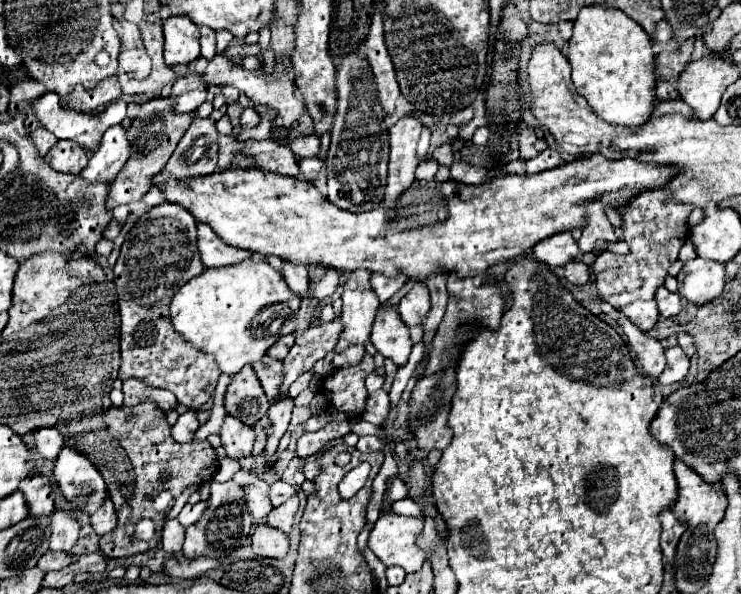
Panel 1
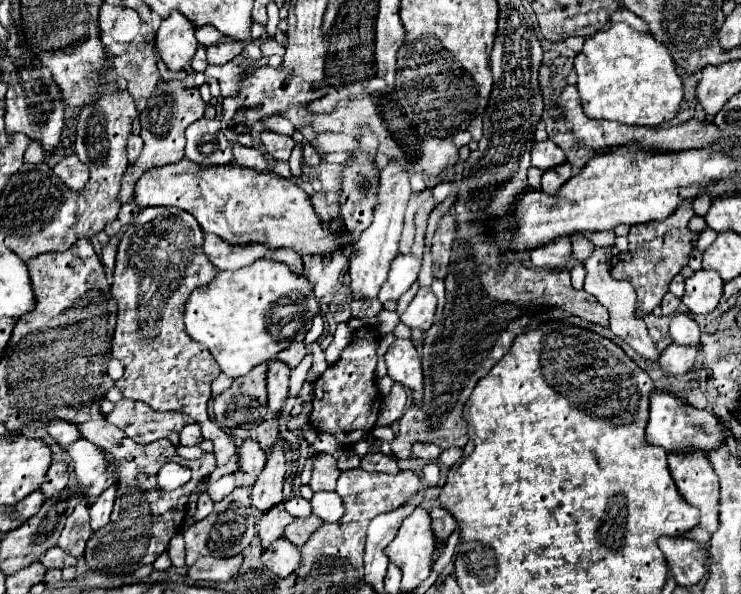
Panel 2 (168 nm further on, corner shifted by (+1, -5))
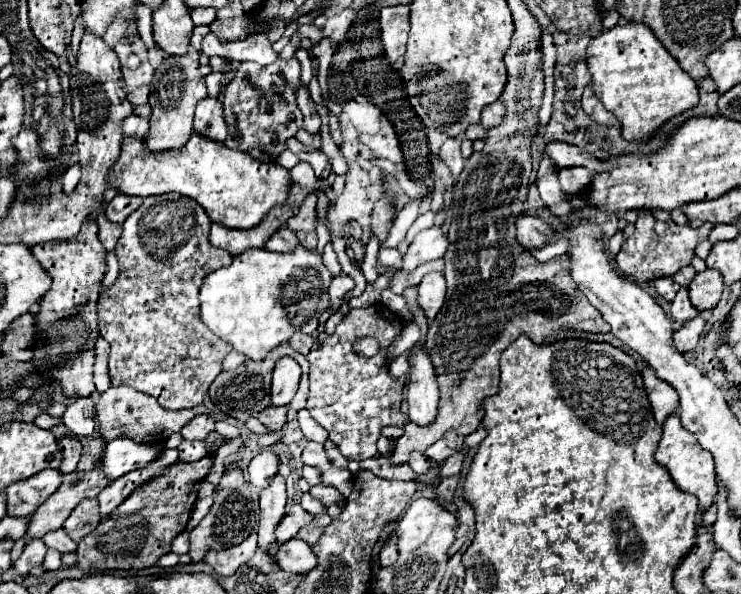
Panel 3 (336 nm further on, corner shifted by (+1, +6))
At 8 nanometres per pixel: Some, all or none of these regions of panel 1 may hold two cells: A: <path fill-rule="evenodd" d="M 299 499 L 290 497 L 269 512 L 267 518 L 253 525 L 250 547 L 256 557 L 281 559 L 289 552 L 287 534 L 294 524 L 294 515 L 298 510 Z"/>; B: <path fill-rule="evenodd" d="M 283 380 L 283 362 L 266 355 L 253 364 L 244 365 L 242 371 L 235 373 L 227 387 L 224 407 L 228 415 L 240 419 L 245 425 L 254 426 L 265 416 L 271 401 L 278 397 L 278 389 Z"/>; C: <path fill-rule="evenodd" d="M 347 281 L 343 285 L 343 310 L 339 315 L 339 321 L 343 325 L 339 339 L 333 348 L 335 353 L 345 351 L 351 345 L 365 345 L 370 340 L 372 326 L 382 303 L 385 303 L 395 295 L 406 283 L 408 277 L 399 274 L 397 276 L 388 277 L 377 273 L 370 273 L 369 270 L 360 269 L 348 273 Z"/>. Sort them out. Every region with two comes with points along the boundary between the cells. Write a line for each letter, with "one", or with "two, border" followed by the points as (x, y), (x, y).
A: two, border (264, 519), (267, 525), (282, 530), (286, 534)
B: two, border (251, 364), (250, 366), (264, 393), (271, 400)
C: two, border (372, 274), (368, 280), (372, 291), (381, 303)

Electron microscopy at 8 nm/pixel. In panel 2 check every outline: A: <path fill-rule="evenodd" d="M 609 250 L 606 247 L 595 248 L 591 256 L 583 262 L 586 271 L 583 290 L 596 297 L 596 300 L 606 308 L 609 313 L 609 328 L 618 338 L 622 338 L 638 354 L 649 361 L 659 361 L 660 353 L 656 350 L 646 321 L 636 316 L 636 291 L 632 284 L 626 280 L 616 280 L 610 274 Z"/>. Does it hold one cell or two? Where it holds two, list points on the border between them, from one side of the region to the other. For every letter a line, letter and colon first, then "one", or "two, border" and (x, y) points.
A: one

